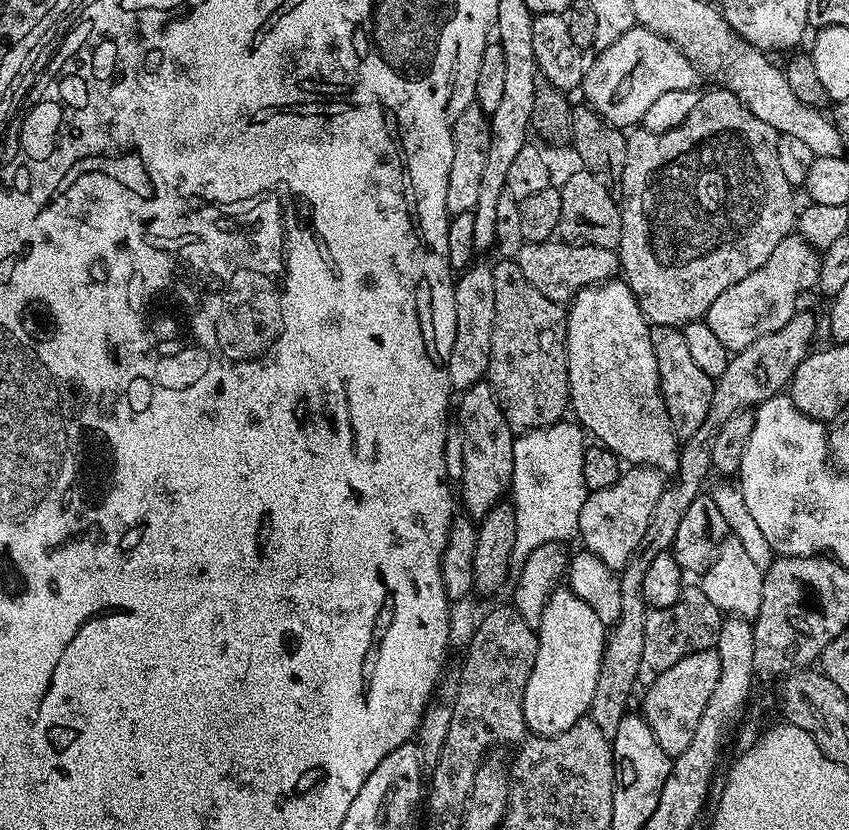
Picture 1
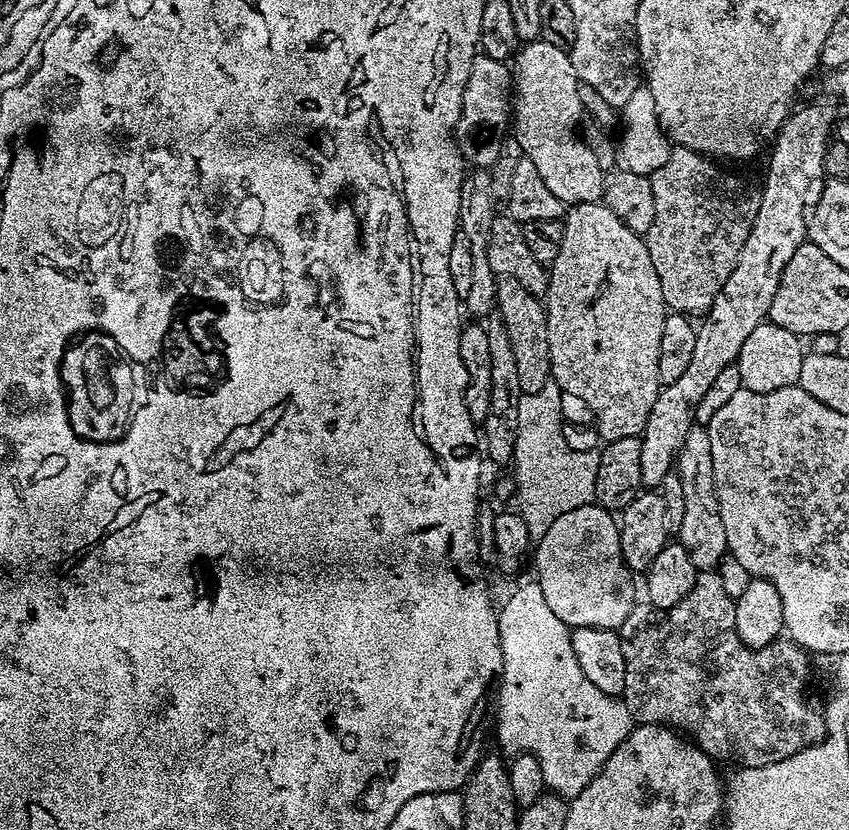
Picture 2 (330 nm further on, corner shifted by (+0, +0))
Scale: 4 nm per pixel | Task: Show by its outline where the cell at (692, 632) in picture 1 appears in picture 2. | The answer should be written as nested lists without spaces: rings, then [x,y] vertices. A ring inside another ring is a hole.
[[[704,570],[697,575],[694,586],[682,602],[678,602],[669,608],[655,608],[647,602],[637,603],[618,629],[620,645],[622,646],[622,658],[626,658],[626,686],[624,687],[623,702],[633,717],[640,724],[662,724],[673,730],[679,730],[687,734],[694,741],[697,748],[701,748],[713,761],[729,760],[732,766],[743,766],[746,768],[761,768],[770,766],[774,762],[780,762],[782,758],[788,758],[790,754],[796,754],[809,744],[819,741],[826,732],[826,721],[819,707],[815,708],[810,701],[804,700],[804,687],[808,684],[808,659],[809,655],[799,644],[788,638],[781,638],[770,642],[764,648],[751,648],[738,638],[734,626],[734,610],[736,602],[733,596],[726,594],[722,586],[722,578],[719,571]]]

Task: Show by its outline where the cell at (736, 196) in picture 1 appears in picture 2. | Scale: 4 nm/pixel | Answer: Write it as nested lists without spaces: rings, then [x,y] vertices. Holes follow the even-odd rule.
[[[676,146],[669,151],[664,165],[650,176],[654,190],[654,222],[646,234],[650,262],[654,262],[654,274],[658,274],[665,305],[673,313],[683,314],[689,318],[707,313],[714,298],[722,290],[750,234],[752,218],[758,203],[754,192],[751,192],[734,173],[723,172],[716,164],[719,163],[701,156],[694,150]]]

